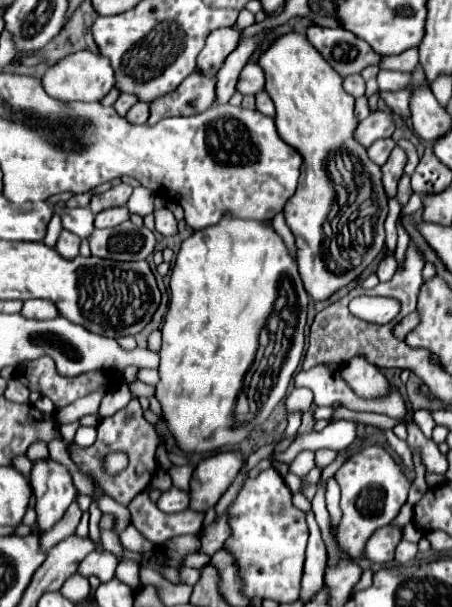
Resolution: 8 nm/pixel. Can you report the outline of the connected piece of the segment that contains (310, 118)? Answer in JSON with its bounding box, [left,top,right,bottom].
[258,33,388,301]

